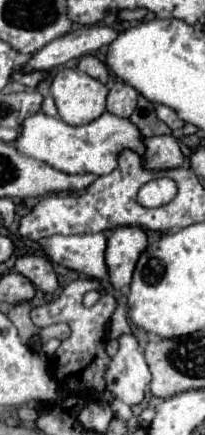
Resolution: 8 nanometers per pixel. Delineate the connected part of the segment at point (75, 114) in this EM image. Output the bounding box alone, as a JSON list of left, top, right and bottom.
[51,69,107,125]

